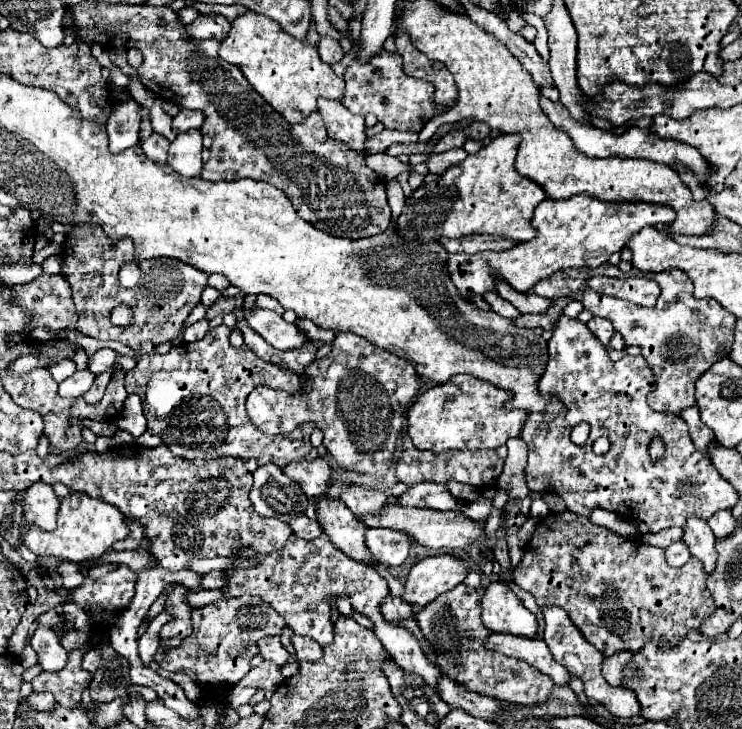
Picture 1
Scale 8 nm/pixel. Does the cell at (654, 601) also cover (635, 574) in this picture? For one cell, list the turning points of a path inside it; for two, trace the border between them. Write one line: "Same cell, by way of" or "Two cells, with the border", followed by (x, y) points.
Same cell, by way of (643, 589)

